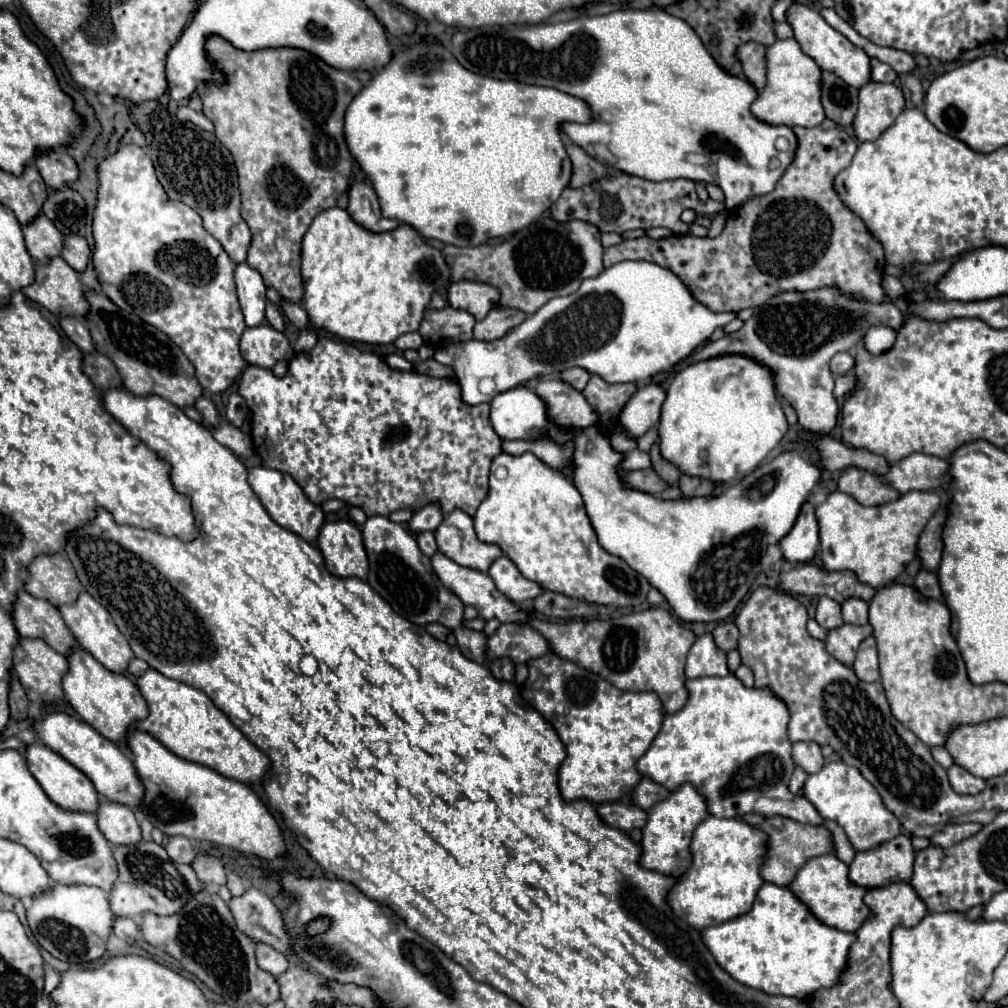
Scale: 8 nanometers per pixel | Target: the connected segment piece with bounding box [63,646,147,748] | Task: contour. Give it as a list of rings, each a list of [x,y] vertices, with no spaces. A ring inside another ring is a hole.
[[[81,646],[69,656],[69,672],[63,676],[63,690],[77,716],[91,724],[91,728],[95,728],[101,736],[107,736],[107,740],[117,742],[121,748],[127,748],[127,744],[123,744],[123,732],[127,732],[127,728],[135,728],[139,720],[147,718],[147,702],[143,696],[139,696],[135,682],[125,678],[125,674],[113,674],[105,670]]]

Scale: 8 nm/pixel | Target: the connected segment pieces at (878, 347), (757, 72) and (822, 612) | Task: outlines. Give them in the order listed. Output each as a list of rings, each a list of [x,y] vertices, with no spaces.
[[[889,326],[869,328],[863,342],[865,342],[865,348],[871,356],[879,356],[879,352],[887,352],[887,348],[893,348],[895,336],[897,336],[897,332]]]
[[[745,42],[737,50],[737,56],[743,64],[743,72],[745,72],[747,80],[751,80],[759,92],[767,84],[767,58],[765,58],[765,52],[767,52],[767,48],[763,44],[755,44],[755,42]]]
[[[821,596],[819,598],[819,604],[817,604],[817,616],[815,620],[825,628],[825,630],[833,630],[833,628],[839,628],[843,624],[843,618],[841,618],[841,606],[827,598],[827,596]]]

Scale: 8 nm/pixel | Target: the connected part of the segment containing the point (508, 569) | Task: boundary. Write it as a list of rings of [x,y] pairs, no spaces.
[[[501,556],[493,562],[493,566],[489,568],[489,576],[495,580],[497,590],[503,592],[507,598],[511,598],[517,604],[535,600],[535,596],[539,596],[539,592],[545,592],[533,580],[527,580],[525,576],[521,576],[517,566],[507,556]]]

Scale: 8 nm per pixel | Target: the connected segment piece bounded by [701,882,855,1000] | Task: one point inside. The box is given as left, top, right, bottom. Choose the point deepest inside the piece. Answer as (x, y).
(779, 947)

